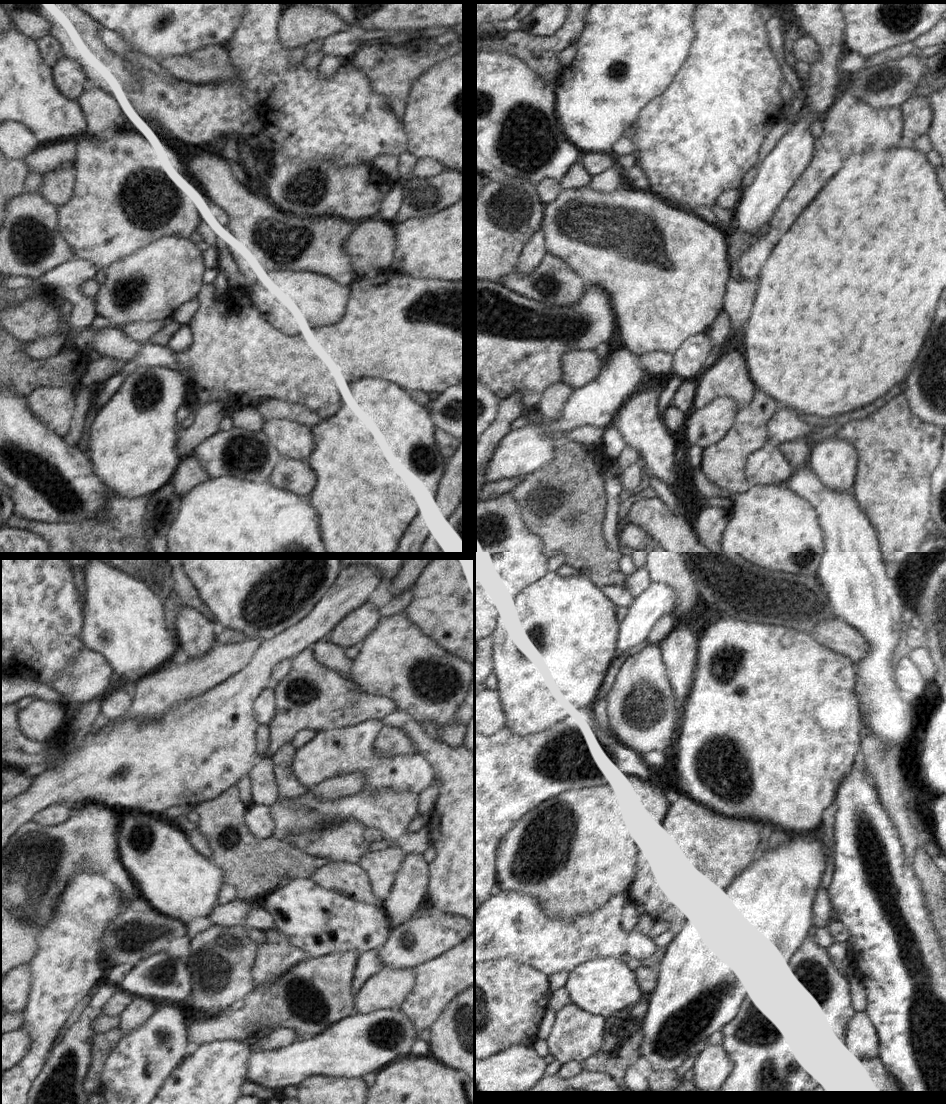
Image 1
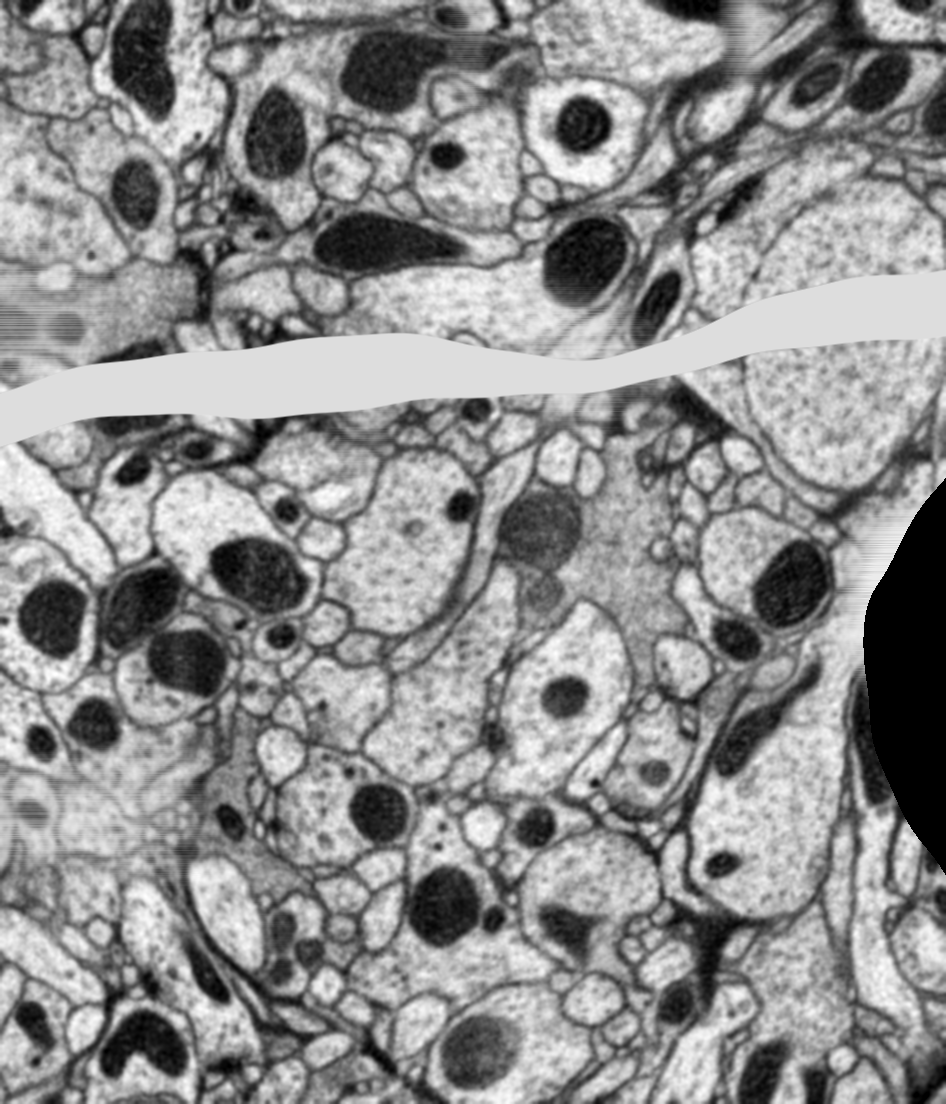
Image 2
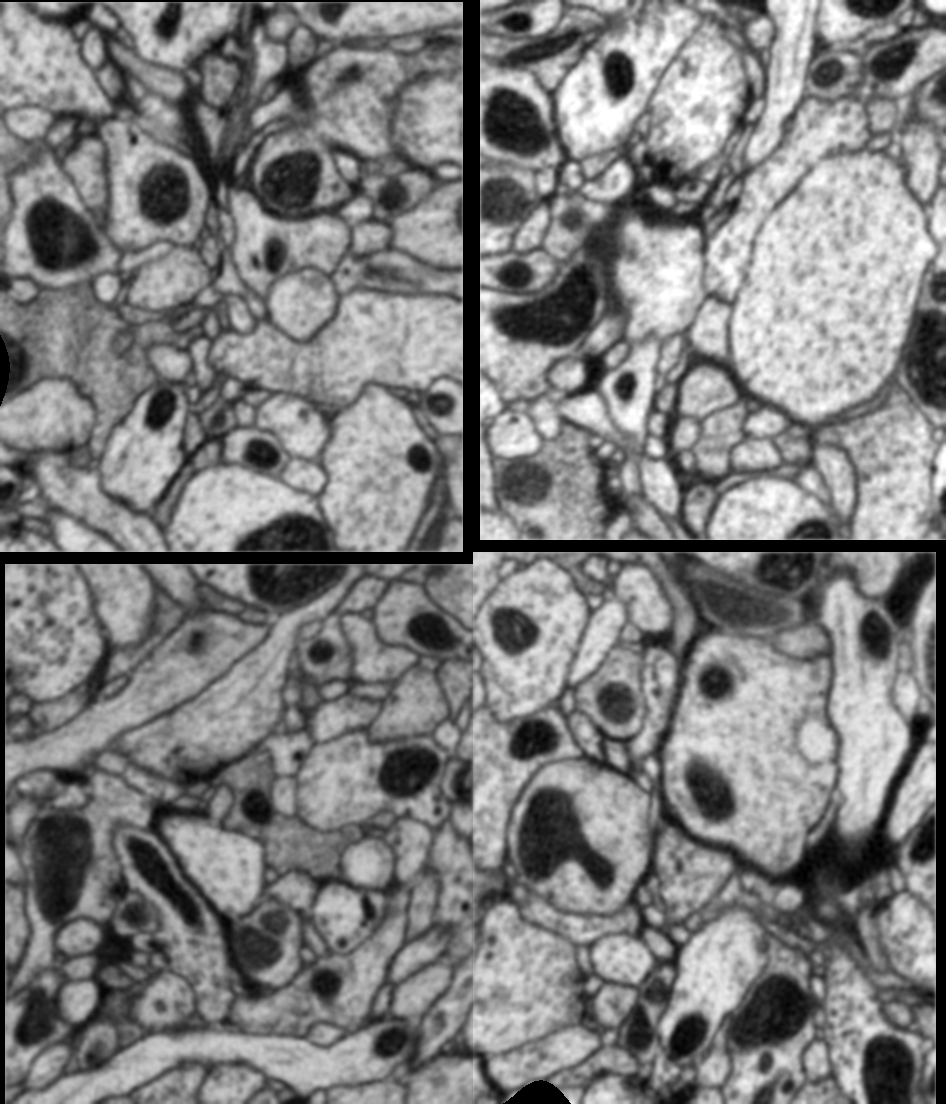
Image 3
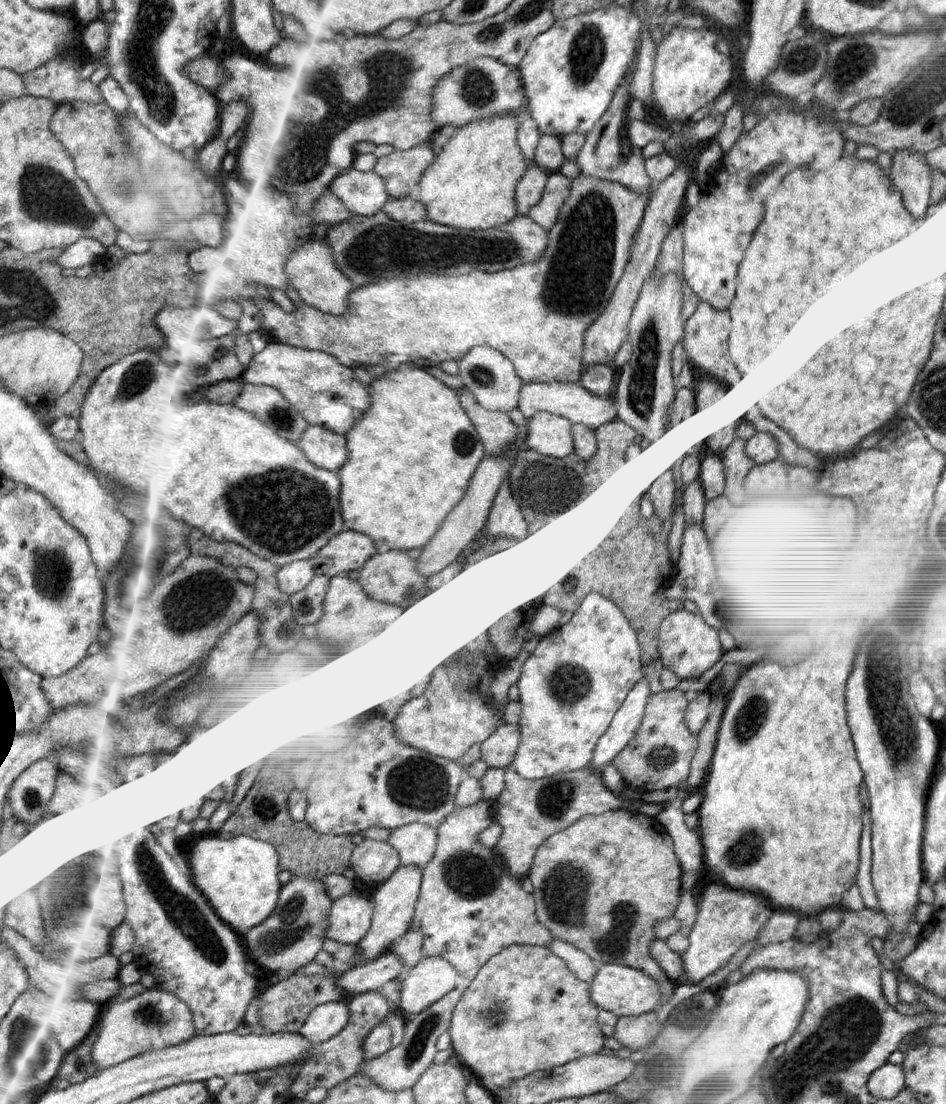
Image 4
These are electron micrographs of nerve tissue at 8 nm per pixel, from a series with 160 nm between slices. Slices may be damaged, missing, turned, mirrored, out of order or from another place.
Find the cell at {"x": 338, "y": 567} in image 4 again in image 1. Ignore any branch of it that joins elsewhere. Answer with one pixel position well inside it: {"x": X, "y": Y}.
{"x": 358, "y": 627}

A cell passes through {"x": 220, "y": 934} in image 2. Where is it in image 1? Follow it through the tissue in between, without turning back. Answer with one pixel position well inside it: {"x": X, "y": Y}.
{"x": 176, "y": 880}

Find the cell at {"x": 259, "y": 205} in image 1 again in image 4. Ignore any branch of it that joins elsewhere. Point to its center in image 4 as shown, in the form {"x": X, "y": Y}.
{"x": 274, "y": 227}

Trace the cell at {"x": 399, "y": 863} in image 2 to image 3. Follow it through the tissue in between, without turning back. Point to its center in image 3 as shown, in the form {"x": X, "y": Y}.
{"x": 412, "y": 844}

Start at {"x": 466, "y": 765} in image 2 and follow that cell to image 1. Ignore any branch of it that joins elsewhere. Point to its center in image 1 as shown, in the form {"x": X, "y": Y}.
{"x": 486, "y": 714}

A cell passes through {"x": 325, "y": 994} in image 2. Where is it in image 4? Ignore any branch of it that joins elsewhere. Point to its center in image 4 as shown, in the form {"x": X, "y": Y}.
{"x": 352, "y": 917}

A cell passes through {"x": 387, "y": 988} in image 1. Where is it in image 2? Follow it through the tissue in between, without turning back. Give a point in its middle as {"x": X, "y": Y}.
{"x": 418, "y": 1025}

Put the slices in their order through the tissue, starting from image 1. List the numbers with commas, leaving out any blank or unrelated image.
1, 3, 4, 2

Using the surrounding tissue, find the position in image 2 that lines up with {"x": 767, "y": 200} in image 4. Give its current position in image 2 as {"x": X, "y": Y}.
{"x": 793, "y": 205}

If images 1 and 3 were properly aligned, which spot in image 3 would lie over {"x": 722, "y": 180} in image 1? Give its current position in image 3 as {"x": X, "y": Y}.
{"x": 707, "y": 172}

